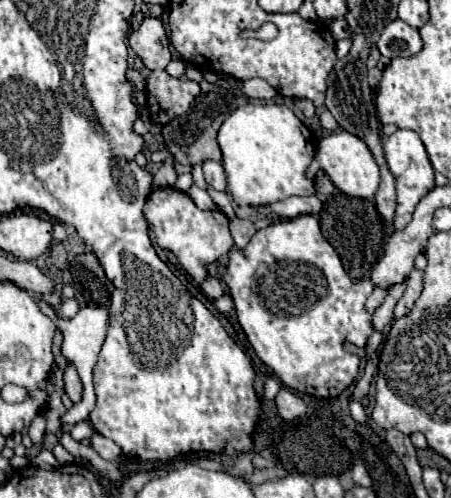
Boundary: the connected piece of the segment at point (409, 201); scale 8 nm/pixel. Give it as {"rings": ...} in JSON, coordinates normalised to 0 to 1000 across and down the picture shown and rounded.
{"rings":[[[880,261],[876,269],[867,269],[854,285],[849,285],[849,301],[854,301],[854,321],[858,333],[867,341],[867,349],[876,353],[876,378],[880,378],[880,426],[876,426],[876,458],[889,462],[911,446],[911,430],[920,422],[920,414],[929,410],[929,402],[965,378],[960,365],[960,333],[951,321],[951,309],[938,293],[938,285],[929,281],[929,269],[916,261]]]}

